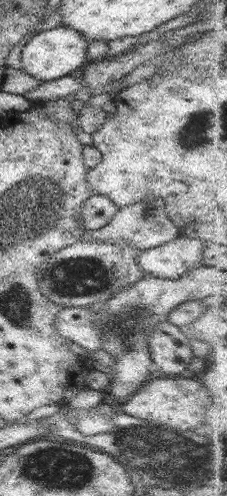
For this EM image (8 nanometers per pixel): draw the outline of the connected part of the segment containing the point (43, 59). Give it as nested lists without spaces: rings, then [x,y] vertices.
[[[60,26],[36,33],[21,51],[19,65],[30,76],[42,81],[51,81],[73,74],[87,61],[87,39],[73,28]]]

